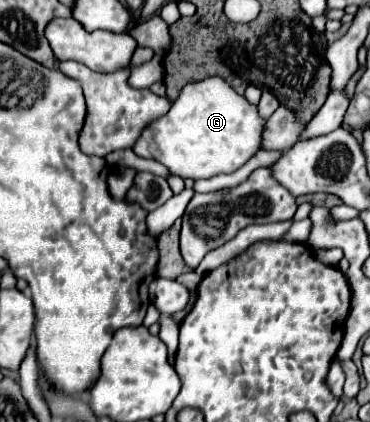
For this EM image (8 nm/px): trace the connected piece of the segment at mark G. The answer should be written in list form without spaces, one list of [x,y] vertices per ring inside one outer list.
[[[211,77],[183,87],[177,101],[171,105],[169,113],[163,119],[159,119],[159,123],[151,123],[151,127],[143,131],[133,151],[139,157],[163,163],[171,173],[183,179],[209,179],[213,175],[233,173],[239,167],[243,167],[263,147],[263,131],[265,131],[265,119],[259,115],[257,105],[249,103],[243,95],[235,93],[223,79]]]

